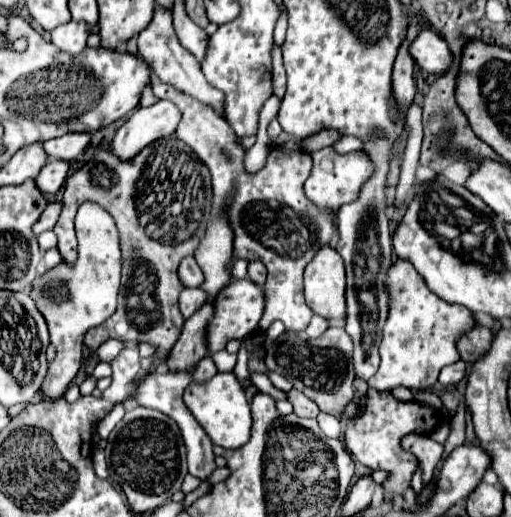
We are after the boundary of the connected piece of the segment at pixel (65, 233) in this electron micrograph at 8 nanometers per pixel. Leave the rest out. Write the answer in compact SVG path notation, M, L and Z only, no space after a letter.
M176 135L156 139L154 143L146 145L134 159L128 159L128 161L118 159L112 153L112 149L98 151L82 169L74 171L66 179L64 209L54 227L54 233L58 237L58 249L62 253L62 259L68 263L74 263L74 257L76 257L74 217L78 207L86 201L98 203L114 217L120 233L120 249L122 249L122 285L118 295L118 309L110 319L106 319L102 325L86 333L86 339L84 339L86 347L96 351L108 339L146 341L158 347L158 355L166 355L176 343L184 325L184 319L178 311L178 293L184 289L176 273L178 263L186 255L194 255L194 249L204 237L204 231L212 217L212 181L210 181L208 167Z

